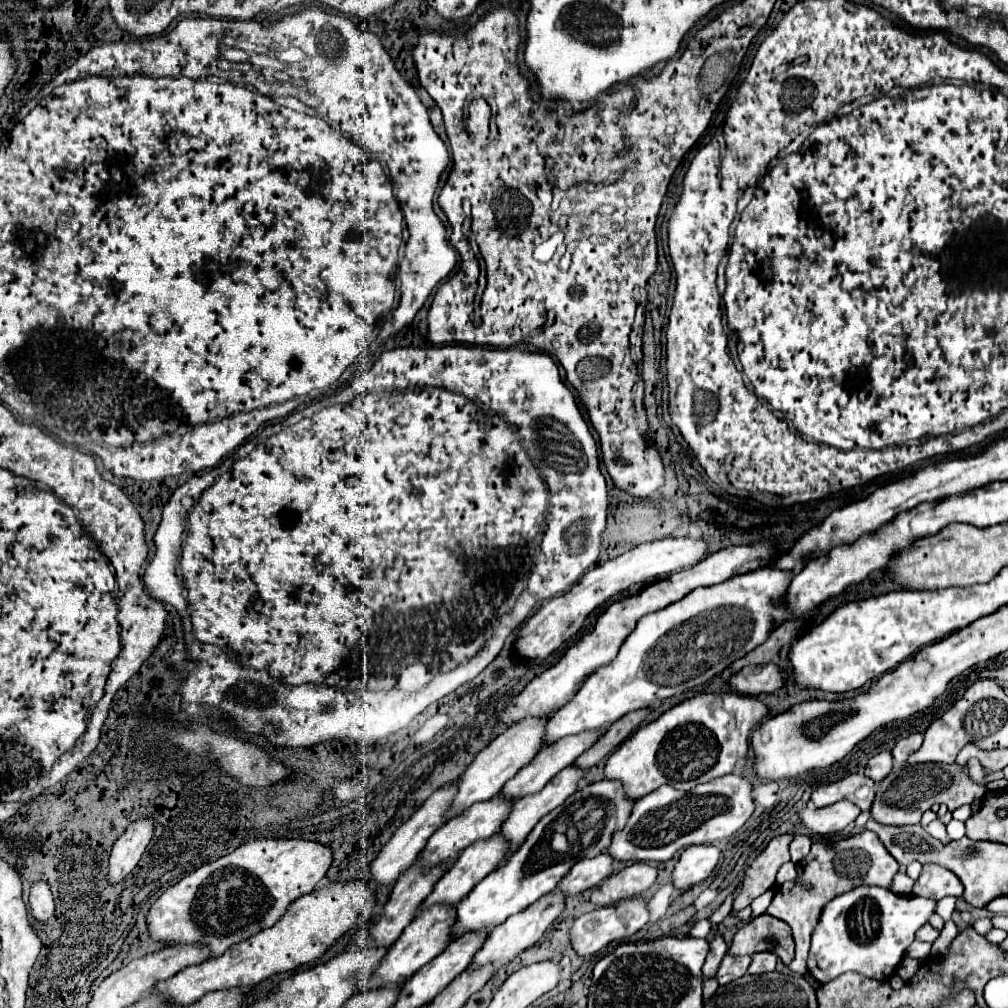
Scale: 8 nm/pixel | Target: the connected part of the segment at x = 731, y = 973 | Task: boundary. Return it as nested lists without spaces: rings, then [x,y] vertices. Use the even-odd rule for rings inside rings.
[[[726,955],[722,959],[722,963],[720,963],[720,967],[718,967],[718,973],[716,973],[718,983],[720,985],[726,985],[726,983],[742,977],[748,971],[750,961],[752,959],[748,955],[744,955],[744,957],[730,957],[730,955]]]

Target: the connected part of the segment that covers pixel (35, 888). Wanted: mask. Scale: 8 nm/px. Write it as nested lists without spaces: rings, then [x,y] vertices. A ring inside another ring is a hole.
[[[36,881],[32,883],[30,889],[30,909],[32,917],[38,921],[46,921],[54,913],[54,903],[52,903],[52,893],[46,881]]]

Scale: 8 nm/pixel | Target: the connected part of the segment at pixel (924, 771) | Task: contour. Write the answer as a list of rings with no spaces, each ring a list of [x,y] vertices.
[[[914,763],[906,765],[902,769],[892,771],[884,781],[880,781],[876,789],[876,797],[870,809],[870,815],[874,821],[882,825],[908,825],[908,823],[920,823],[920,817],[926,809],[930,809],[934,803],[944,803],[950,812],[954,809],[972,803],[977,798],[984,797],[986,785],[970,781],[970,777],[964,773],[964,769],[956,763],[942,765],[942,763]]]

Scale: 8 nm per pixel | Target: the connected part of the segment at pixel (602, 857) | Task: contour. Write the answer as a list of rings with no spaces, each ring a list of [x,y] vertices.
[[[600,853],[592,859],[584,859],[576,863],[556,885],[556,891],[560,891],[564,897],[574,897],[584,893],[586,889],[592,889],[602,883],[604,877],[612,875],[614,861],[608,853]]]

